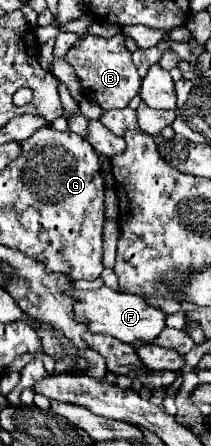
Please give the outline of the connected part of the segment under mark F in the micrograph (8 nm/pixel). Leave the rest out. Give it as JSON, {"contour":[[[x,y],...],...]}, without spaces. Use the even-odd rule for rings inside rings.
{"contour":[[[101,287],[95,291],[79,291],[79,295],[73,295],[77,301],[77,319],[83,323],[89,323],[89,329],[93,333],[105,333],[111,335],[123,343],[131,345],[145,345],[153,343],[159,333],[167,327],[165,325],[165,313],[159,307],[149,305],[143,297],[139,295],[125,295],[117,293],[109,287]]]}

